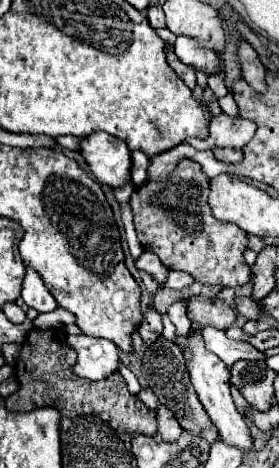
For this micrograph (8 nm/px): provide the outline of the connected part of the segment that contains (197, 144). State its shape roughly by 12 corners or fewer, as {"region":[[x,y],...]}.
{"region":[[225,113],[211,119],[205,141],[187,139],[199,151],[241,149],[251,141],[255,123]]}

